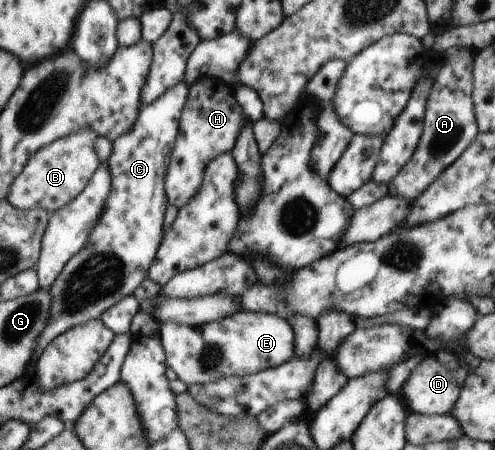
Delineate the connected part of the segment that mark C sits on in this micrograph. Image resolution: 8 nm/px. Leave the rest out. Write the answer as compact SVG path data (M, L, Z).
M182 79L154 103L141 106L133 128L112 142L112 153L106 159L112 187L104 203L104 211L88 236L88 242L68 260L49 287L50 317L46 329L38 337L32 361L24 376L34 374L42 351L56 336L86 321L101 319L104 311L124 297L133 295L136 287L148 277L162 241L164 213L169 205L164 179L188 91L189 87Z

